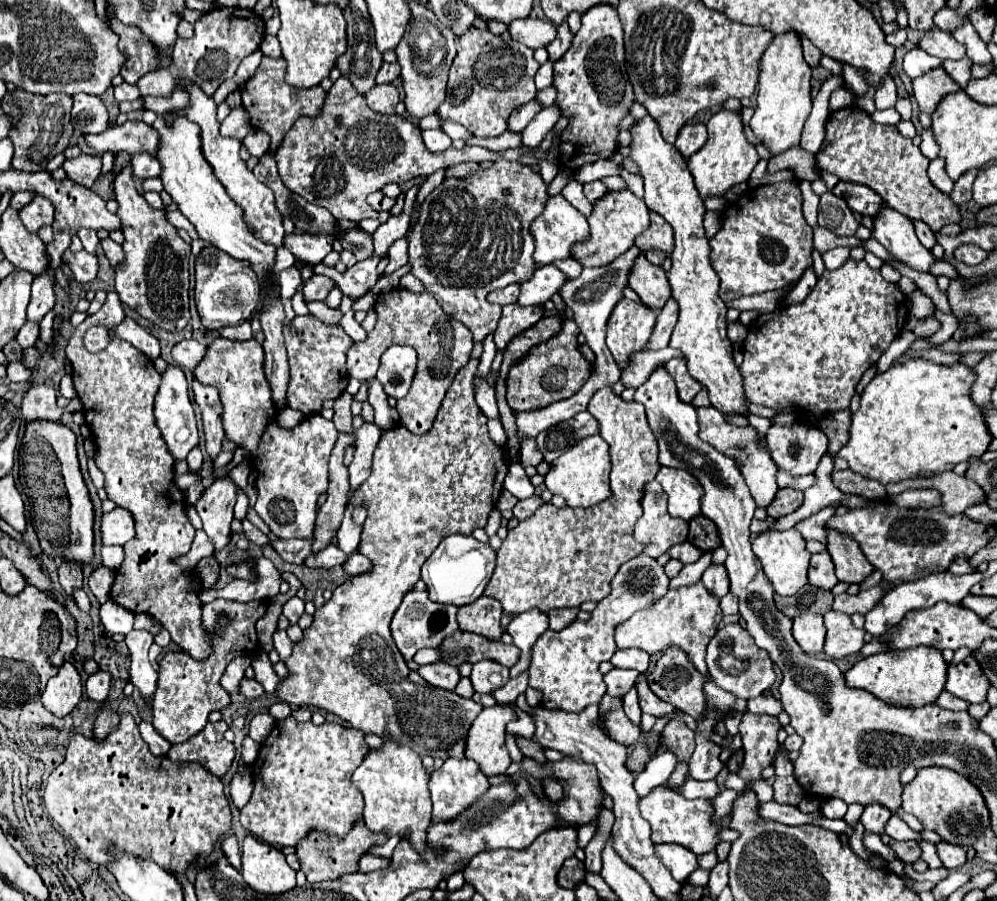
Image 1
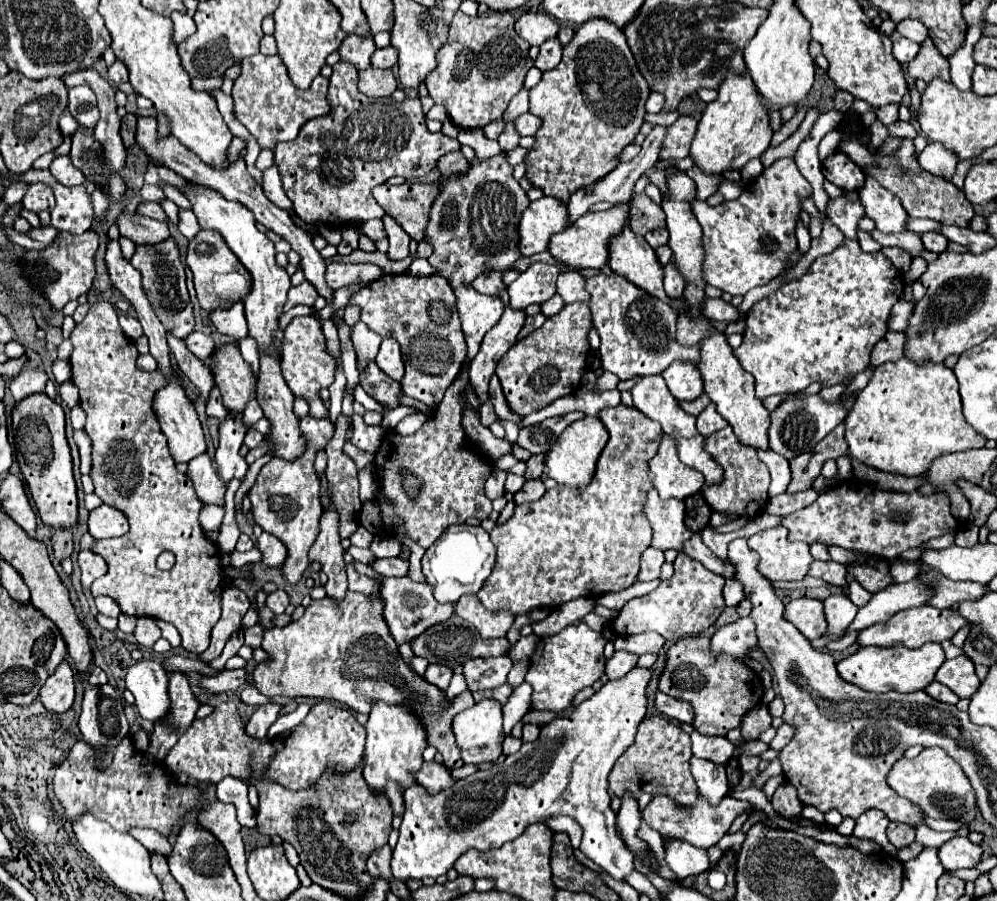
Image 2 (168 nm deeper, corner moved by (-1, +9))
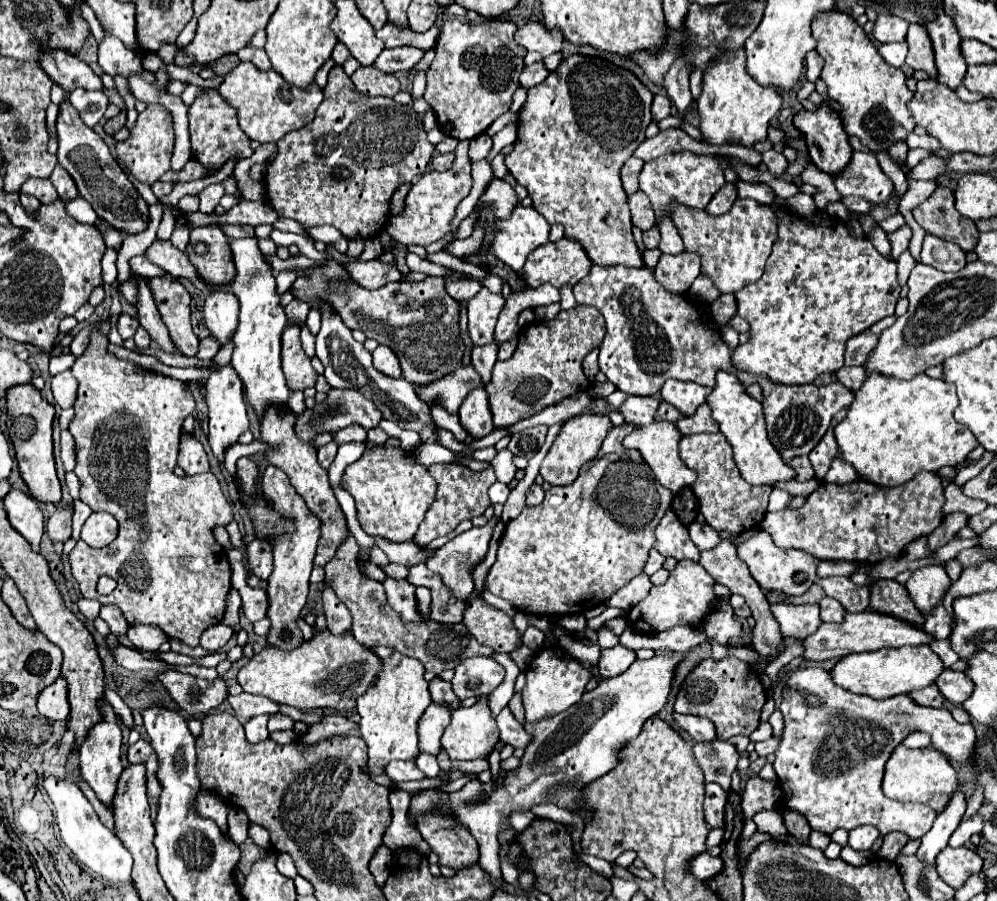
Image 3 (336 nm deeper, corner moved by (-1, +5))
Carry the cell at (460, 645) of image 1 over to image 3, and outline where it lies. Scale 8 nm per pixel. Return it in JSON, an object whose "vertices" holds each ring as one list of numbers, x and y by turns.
{"vertices":[[347,532,347,540,343,540,343,544,337,548,335,558,325,566,325,580,331,582,339,600,343,600,343,604,349,608,353,616,351,632,355,640,359,640,363,646,369,646,369,648,389,646,401,654,421,660,425,664,425,670,433,674,441,674,447,668,457,668,465,658,493,654,491,648,479,646,479,642,467,632,467,628,461,622,459,624,439,624,439,622,429,620,427,624,403,626,399,620,399,614,389,608,381,582,369,580,359,572,357,560,355,560,357,554,359,554,357,540,351,532]]}

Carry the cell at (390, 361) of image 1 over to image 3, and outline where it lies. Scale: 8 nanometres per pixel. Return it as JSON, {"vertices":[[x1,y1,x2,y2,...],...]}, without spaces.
{"vertices":[[377,346,373,352,373,366,391,376,391,378,401,378,401,368,399,368,399,360,395,356,395,352,389,346]]}

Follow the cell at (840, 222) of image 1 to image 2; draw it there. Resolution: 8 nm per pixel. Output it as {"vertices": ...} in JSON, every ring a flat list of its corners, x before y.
{"vertices":[[847,198,829,200,827,218,845,234,845,238,857,240,855,228,863,216,865,216,865,208,859,200,847,200]]}

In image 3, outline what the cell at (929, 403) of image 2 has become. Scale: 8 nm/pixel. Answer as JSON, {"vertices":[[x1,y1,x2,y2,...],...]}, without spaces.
{"vertices":[[873,372,855,392,855,402,847,416,835,426,835,440,843,460,877,486,899,486,913,480,919,472,937,472,943,466,963,462,979,446,967,426,955,422,955,386,919,374,913,380,879,376]]}

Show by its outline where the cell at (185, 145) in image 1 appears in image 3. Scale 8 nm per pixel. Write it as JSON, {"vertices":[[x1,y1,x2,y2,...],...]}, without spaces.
{"vertices":[[231,238,229,240,233,260,237,266,237,276,231,284,231,292,239,298,239,328,233,336,233,358,231,366,237,370,243,380,243,388,247,390,247,398,255,412,261,416,263,410,271,404,285,406,289,398,289,390,285,384,285,376,281,372,279,356,281,356,281,334,285,330,287,318,281,306,281,296,275,286,275,276,271,274,271,264,265,260,263,252,257,246,257,238]]}

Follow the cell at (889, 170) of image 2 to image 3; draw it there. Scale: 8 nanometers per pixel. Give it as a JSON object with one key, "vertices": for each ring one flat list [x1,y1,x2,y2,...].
{"vertices":[[937,186,923,204,913,208,913,218,925,232,957,244,965,252,973,250,979,238,975,222,957,212,953,190,947,186]]}

